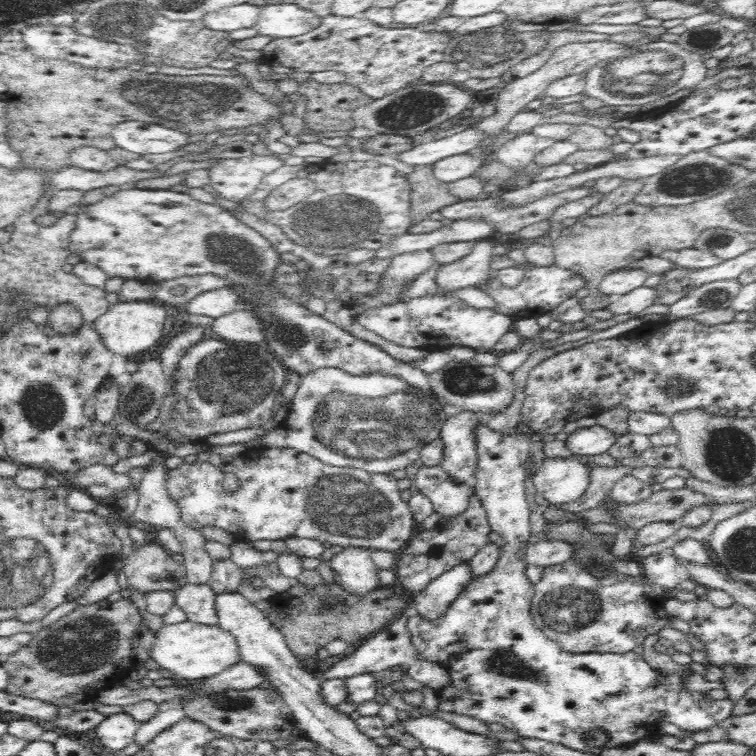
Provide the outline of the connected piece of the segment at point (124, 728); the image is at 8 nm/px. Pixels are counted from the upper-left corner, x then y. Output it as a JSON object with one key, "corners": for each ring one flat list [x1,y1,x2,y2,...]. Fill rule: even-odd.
{"corners":[[123,711,102,720,94,729,94,739,102,748,116,752,133,743,136,730,135,720]]}

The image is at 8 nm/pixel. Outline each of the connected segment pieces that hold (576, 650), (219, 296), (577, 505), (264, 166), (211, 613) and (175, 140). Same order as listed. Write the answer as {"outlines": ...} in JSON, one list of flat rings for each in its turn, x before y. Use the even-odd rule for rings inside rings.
{"outlines":[[[572,558,543,568,540,582,533,587,533,623,563,651,572,654,630,652,643,644,646,636,658,634,661,628,671,625,664,609,666,600,658,597,641,576,624,575,616,570,605,577,592,576]],[[230,287,222,289,210,290,209,292,198,295,188,302,188,314,198,314,209,316,217,319,224,314,236,311,238,308,238,295,234,294]],[[596,465,589,472,589,486,586,492,576,500,568,504,558,504,556,508,564,512,581,514,583,511,600,507,602,500,611,494,611,489,616,482,624,476,630,475,632,467,616,466,613,468]],[[256,155,239,159,220,159,210,166,209,186,222,198,240,202,250,196,262,178,284,165,276,155]],[[186,583,182,588,173,592,175,605,184,610,187,620,216,626,218,624,215,610,215,592,207,584]],[[124,122,112,130,116,144,136,154,164,154,188,144,188,135,156,124]]]}

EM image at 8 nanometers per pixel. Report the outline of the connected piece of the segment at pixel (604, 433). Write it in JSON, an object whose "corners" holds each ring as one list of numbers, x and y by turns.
{"corners":[[598,423,592,427,577,429,570,433,566,440,566,448,577,456,594,458,607,450,617,441,618,436,612,434]]}

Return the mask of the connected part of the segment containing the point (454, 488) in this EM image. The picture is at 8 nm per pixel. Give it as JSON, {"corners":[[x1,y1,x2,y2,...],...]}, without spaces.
{"corners":[[441,466,419,468,413,484,433,505,433,510,441,519,450,520,466,512,470,496,475,495,471,482,456,483]]}

